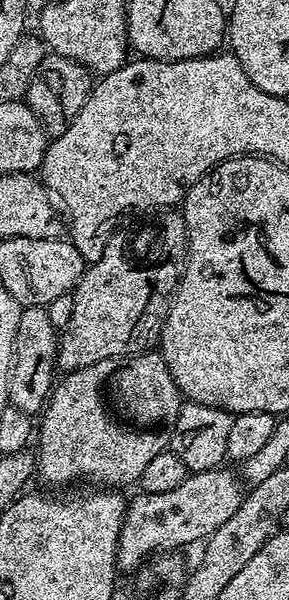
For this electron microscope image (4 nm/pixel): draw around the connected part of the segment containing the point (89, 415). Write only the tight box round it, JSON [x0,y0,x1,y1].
[37,365,167,487]

